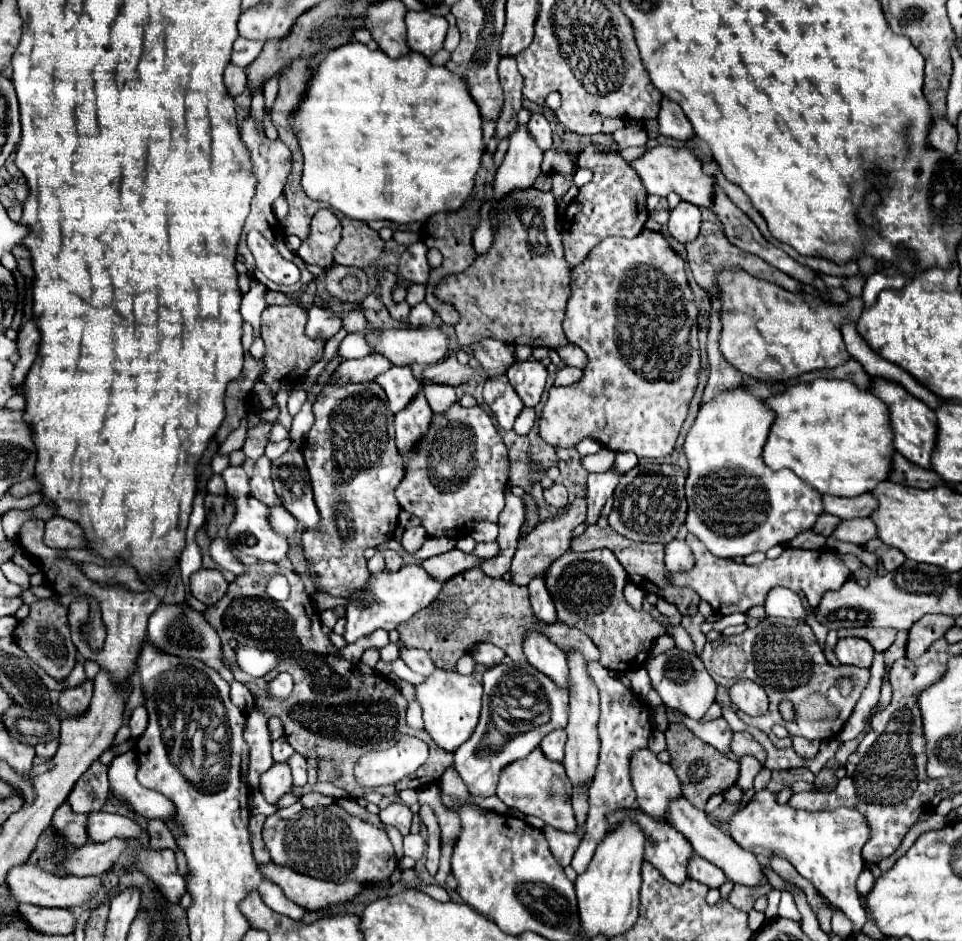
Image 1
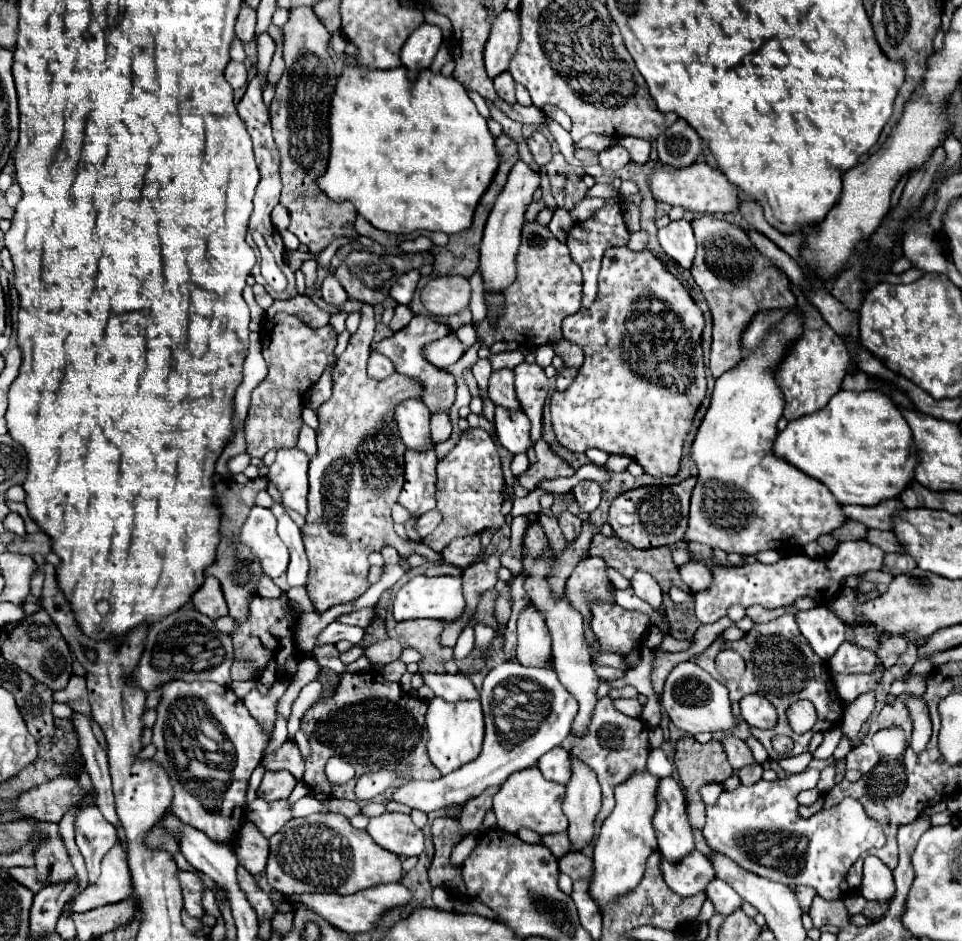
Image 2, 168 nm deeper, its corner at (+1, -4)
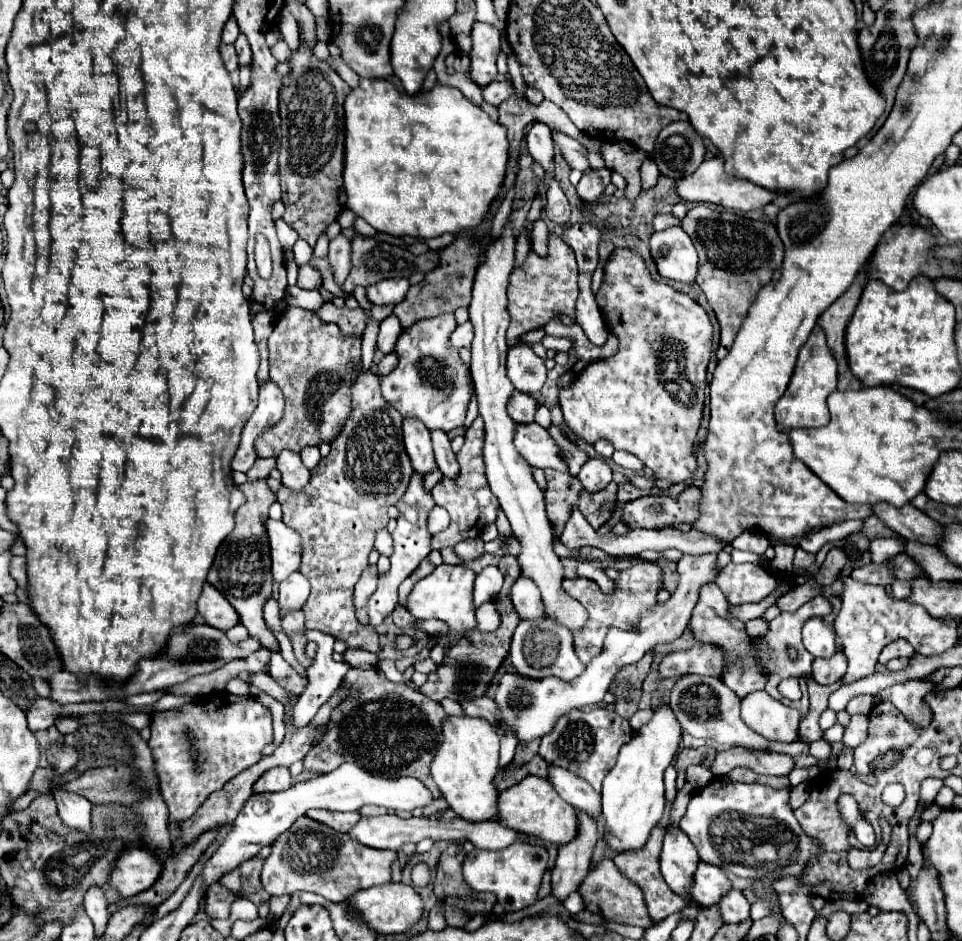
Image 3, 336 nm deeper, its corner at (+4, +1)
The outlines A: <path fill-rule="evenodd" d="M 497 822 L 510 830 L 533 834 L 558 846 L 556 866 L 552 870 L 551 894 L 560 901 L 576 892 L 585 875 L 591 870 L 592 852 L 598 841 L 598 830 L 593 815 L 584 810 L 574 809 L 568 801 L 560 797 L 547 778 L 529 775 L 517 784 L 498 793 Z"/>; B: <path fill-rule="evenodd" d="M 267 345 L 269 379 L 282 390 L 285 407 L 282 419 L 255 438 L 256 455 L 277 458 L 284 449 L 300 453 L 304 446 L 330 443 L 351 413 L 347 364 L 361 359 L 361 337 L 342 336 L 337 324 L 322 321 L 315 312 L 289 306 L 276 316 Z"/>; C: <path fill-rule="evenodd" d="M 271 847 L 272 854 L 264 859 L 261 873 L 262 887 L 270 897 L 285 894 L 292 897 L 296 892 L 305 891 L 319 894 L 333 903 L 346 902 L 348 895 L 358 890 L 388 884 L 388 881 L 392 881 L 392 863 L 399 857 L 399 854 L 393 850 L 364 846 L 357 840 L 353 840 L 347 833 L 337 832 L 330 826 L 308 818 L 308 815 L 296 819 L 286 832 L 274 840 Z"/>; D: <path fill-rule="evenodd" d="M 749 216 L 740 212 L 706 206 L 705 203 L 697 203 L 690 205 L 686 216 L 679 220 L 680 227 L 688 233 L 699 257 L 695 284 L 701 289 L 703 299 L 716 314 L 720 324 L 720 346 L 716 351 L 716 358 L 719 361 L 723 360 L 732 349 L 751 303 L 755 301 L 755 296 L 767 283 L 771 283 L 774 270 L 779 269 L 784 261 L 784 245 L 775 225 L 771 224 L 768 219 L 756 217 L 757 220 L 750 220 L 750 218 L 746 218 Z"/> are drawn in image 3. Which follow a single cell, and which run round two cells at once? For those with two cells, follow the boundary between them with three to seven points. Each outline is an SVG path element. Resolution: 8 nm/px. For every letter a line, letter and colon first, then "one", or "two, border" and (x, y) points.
A: two, border (575, 809), (576, 830), (574, 837), (558, 846)
B: one
C: one
D: one

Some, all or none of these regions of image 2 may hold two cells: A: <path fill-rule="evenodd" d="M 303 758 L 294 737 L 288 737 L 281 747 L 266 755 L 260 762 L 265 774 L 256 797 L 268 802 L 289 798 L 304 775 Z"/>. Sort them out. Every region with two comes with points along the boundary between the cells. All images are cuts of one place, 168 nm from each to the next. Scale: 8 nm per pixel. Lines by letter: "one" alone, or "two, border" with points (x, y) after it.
A: two, border (265, 771), (267, 769), (283, 769), (296, 781)

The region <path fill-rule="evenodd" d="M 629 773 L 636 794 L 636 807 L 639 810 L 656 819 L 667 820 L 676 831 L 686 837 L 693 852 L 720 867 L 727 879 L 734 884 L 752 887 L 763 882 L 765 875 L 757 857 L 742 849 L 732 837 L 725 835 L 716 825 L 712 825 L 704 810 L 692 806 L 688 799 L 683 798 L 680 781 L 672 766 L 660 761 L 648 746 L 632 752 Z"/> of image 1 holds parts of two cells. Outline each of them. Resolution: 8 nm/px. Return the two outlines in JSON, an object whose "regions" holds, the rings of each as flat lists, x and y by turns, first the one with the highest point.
{"regions":[[[647,746,632,752,629,773,636,794,636,807,651,817,667,820,669,800,682,796,680,781,672,766,660,761]],[[678,796,669,800,667,822,669,822,676,831,682,833,682,835,686,837,693,852,700,855,700,858,707,859,707,861,720,867,720,870,724,871,727,879,734,884,741,884,749,887,759,886,765,879,765,875,757,857,749,851,742,849,740,845,736,844,732,837,725,835,716,825,712,825,710,819,708,819,706,815,704,810,692,806,692,804,688,802,688,799,683,798,683,796]]]}

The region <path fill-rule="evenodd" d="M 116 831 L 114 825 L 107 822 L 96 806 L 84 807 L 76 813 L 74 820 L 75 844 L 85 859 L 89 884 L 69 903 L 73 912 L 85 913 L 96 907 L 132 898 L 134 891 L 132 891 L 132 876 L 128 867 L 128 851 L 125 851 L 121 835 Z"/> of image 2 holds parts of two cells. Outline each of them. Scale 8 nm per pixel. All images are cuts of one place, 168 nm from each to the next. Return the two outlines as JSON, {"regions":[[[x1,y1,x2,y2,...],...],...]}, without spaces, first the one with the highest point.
{"regions":[[[88,806,75,815,75,844,84,857,89,873,88,885,97,884,103,856,115,846,116,828,108,823,96,806]],[[116,834,115,846,101,860,97,884,88,885,80,894,76,894,69,906,75,913,85,913,96,907,132,898,133,894,128,851,123,847,121,835]]]}

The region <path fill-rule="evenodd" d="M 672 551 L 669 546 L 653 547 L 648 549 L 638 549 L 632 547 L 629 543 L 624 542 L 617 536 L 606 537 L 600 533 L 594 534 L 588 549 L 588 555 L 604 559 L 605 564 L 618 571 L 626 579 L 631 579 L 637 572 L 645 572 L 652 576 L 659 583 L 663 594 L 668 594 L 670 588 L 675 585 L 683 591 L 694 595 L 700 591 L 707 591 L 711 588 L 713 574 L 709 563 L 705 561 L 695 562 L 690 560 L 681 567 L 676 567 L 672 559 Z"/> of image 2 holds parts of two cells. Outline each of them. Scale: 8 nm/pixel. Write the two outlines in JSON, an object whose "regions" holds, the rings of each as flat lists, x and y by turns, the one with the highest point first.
{"regions":[[[600,533,594,534,588,549,588,555,604,559,605,564,618,571,626,579,631,579,637,572,645,572,652,576,659,583,663,594,668,594,670,588,675,585,683,591,690,593,689,587,680,578,678,567,675,566,672,559,672,551,669,546,653,547,648,549,638,549,632,547,629,543,624,542,617,536,606,537]],[[690,560,678,568,680,578,689,587,691,595,711,588,713,574,709,563,705,561,695,562]]]}

